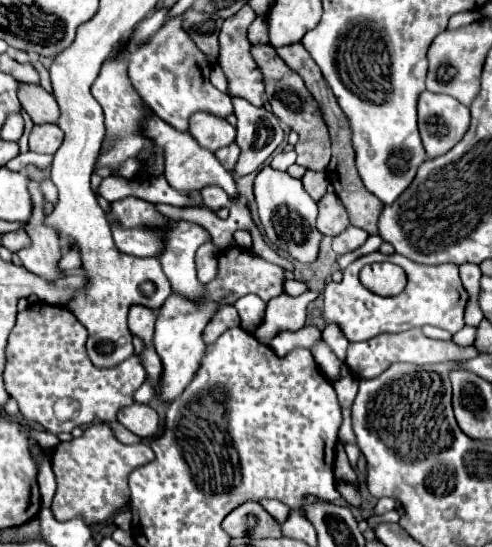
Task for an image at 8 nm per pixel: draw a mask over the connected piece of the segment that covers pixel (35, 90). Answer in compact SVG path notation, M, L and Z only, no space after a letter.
M20 83L18 85L18 99L22 109L28 111L32 121L36 125L40 123L56 123L60 117L60 109L56 99L44 91L40 85L30 85L30 83Z

